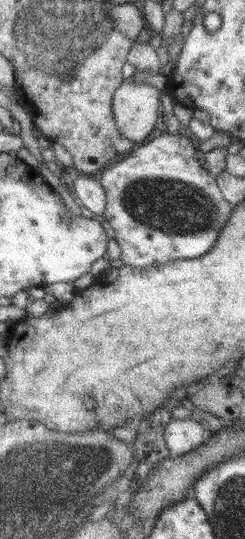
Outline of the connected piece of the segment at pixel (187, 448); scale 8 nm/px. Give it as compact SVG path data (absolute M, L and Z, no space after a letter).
M194 418L170 419L163 432L163 447L169 452L169 457L186 455L198 446L204 445L208 438L202 424Z

